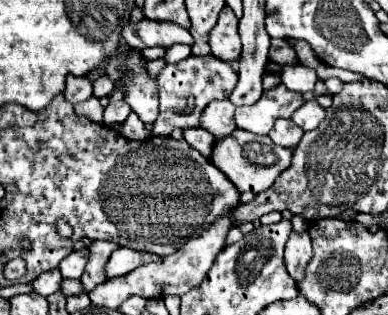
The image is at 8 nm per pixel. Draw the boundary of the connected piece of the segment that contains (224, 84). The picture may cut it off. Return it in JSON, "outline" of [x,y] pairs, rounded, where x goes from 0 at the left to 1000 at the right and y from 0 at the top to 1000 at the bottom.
{"outline":[[[487,175],[482,187],[451,206],[425,206],[425,219],[405,238],[415,359],[394,397],[399,429],[430,435],[451,403],[513,403],[513,365],[528,346],[528,333],[549,314],[590,308],[595,283],[606,276],[606,257],[611,232],[595,219],[595,206],[570,187],[554,187],[549,175],[539,181]]]}

